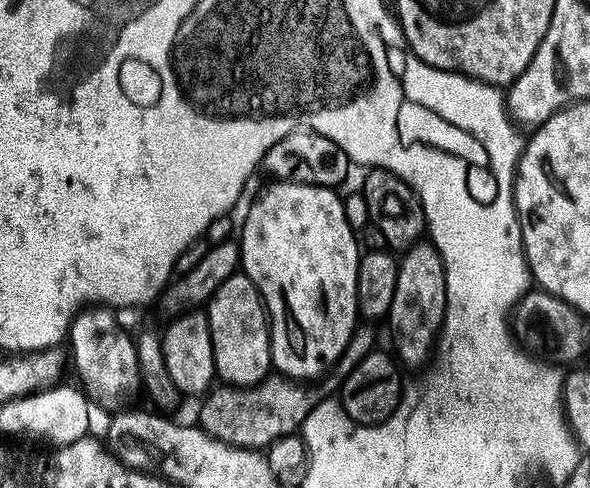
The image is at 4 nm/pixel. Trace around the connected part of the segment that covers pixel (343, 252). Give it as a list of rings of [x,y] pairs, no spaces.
[[[271,181],[268,184],[243,219],[243,236],[237,239],[241,271],[251,278],[263,298],[271,332],[272,368],[291,380],[315,381],[330,371],[341,357],[360,318],[357,269],[361,243],[356,228],[345,221],[338,190],[308,183]]]

